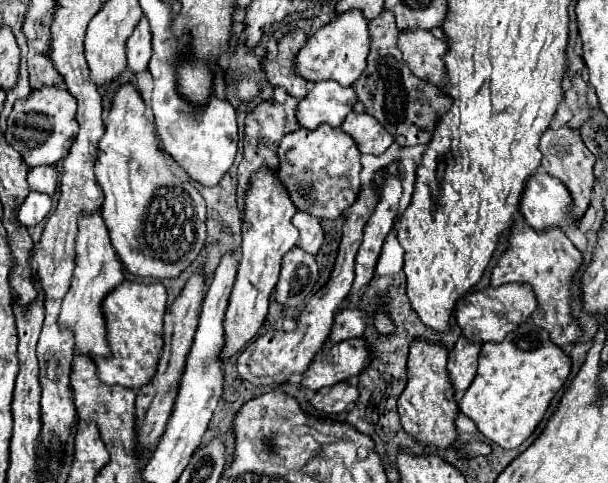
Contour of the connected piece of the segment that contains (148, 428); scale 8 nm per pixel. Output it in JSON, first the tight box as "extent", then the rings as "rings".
{"extent":[137,274,205,450],"rings":[[[193,274],[189,278],[189,282],[185,284],[183,292],[179,294],[179,298],[167,308],[165,314],[165,346],[159,358],[159,370],[153,378],[151,384],[143,386],[137,392],[137,434],[139,434],[139,446],[155,450],[159,436],[163,436],[165,428],[167,428],[167,420],[171,418],[171,408],[175,404],[175,396],[177,396],[177,388],[179,388],[179,380],[183,374],[183,364],[187,360],[187,352],[191,348],[193,342],[193,334],[197,328],[197,320],[199,320],[199,308],[203,302],[203,292],[205,292],[205,278],[201,274]]]}

